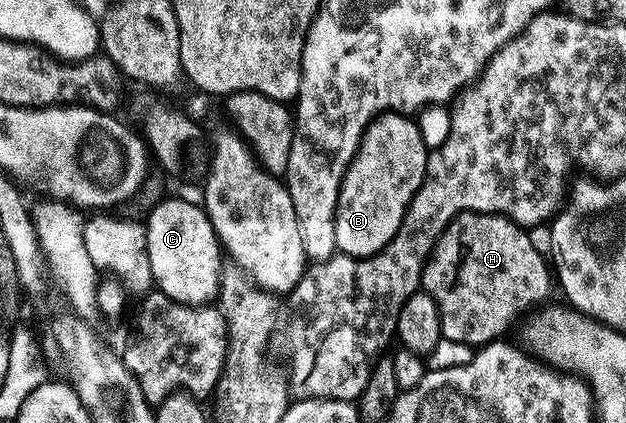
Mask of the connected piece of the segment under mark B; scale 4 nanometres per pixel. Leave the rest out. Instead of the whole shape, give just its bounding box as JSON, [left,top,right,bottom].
[336,111,428,259]

